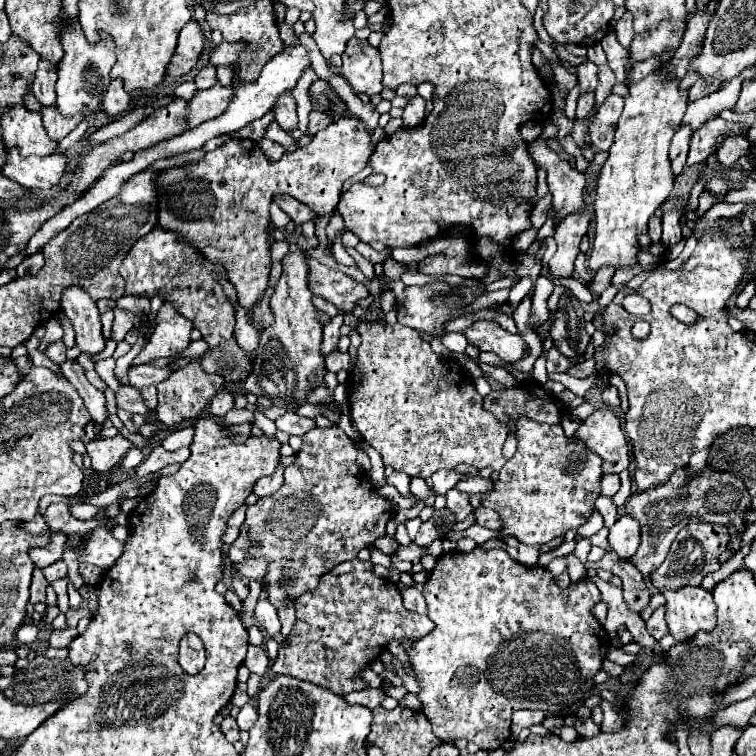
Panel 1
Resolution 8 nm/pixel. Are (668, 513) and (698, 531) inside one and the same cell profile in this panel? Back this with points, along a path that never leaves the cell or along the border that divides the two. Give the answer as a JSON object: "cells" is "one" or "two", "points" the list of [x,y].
{"cells":"two","points":[[656,570],[667,558],[670,546],[674,543],[680,530],[687,526],[692,518],[699,518],[707,523],[727,526]]}

